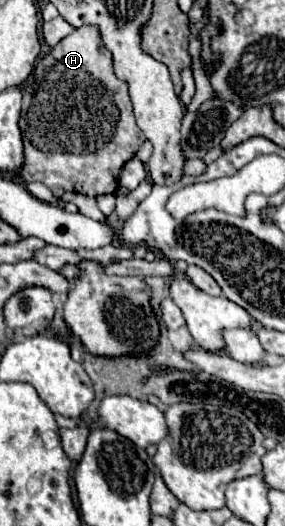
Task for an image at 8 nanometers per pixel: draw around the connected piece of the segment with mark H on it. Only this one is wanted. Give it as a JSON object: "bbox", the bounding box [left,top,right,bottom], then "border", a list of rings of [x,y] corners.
{"bbox":[18,27,146,199],"border":[[[80,27],[64,37],[48,55],[44,55],[28,85],[24,87],[20,131],[24,141],[24,165],[18,169],[18,179],[28,185],[32,181],[44,183],[58,199],[66,191],[76,191],[88,197],[114,193],[118,189],[118,175],[122,165],[134,157],[138,147],[146,141],[132,115],[128,87],[114,75],[112,55],[100,43],[98,27]]]}

